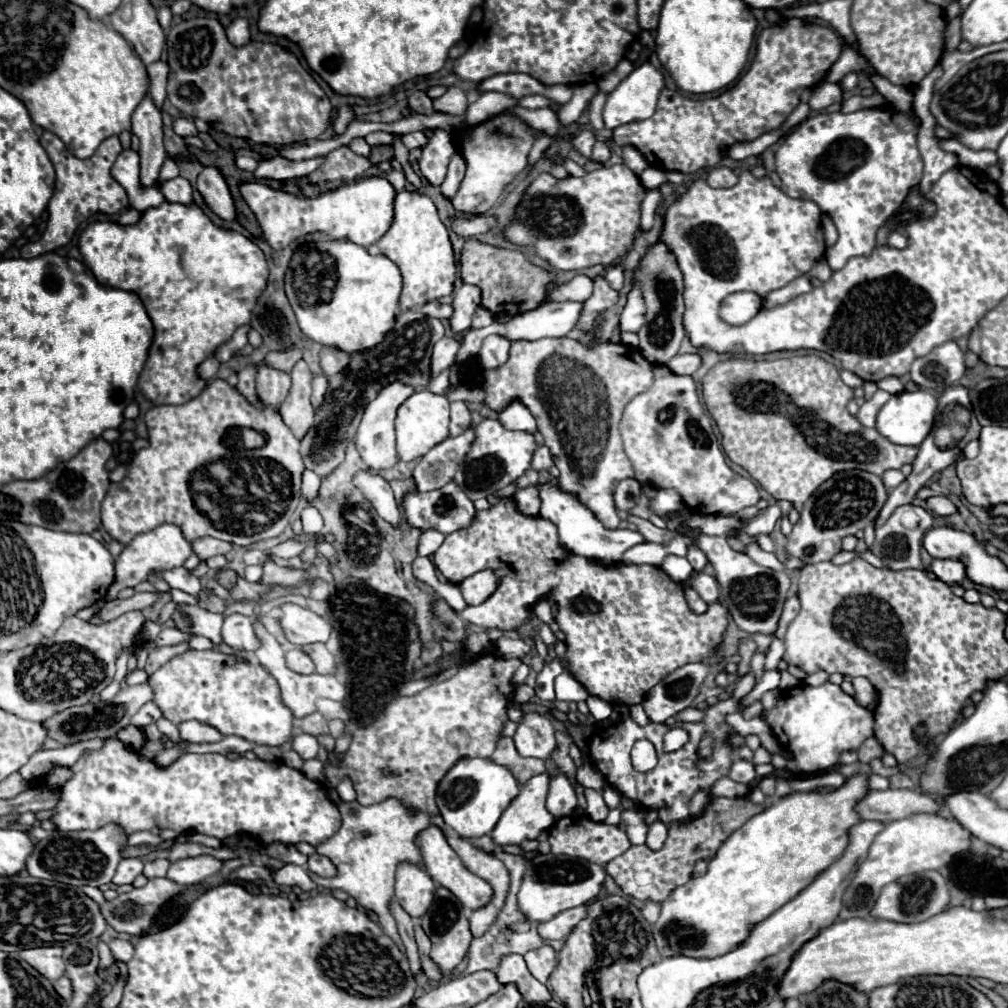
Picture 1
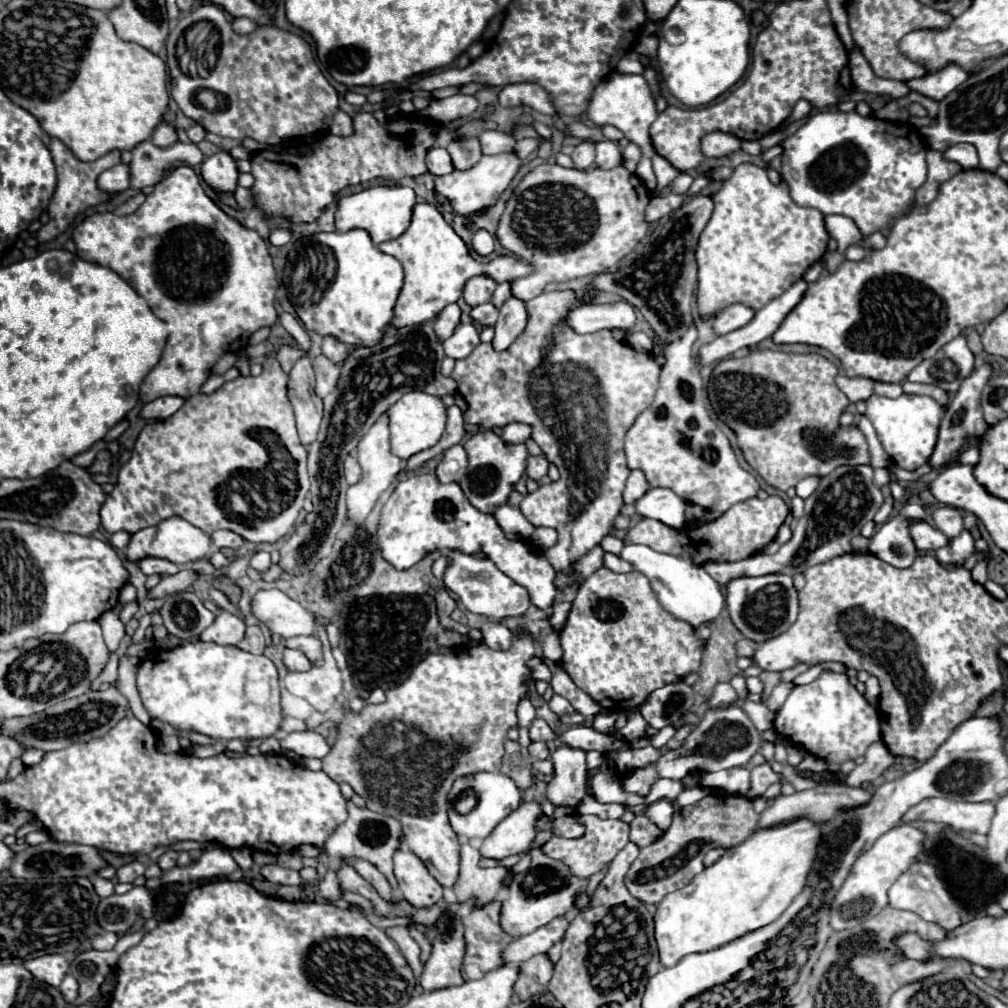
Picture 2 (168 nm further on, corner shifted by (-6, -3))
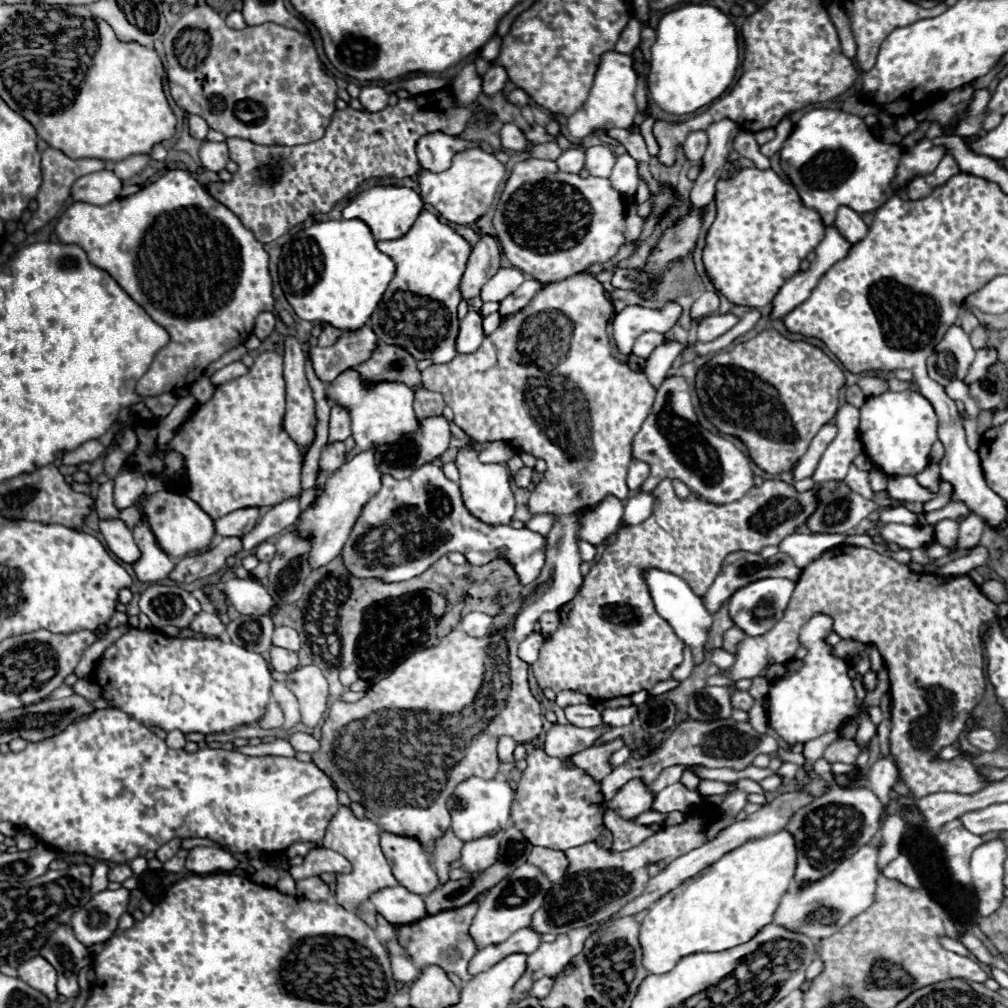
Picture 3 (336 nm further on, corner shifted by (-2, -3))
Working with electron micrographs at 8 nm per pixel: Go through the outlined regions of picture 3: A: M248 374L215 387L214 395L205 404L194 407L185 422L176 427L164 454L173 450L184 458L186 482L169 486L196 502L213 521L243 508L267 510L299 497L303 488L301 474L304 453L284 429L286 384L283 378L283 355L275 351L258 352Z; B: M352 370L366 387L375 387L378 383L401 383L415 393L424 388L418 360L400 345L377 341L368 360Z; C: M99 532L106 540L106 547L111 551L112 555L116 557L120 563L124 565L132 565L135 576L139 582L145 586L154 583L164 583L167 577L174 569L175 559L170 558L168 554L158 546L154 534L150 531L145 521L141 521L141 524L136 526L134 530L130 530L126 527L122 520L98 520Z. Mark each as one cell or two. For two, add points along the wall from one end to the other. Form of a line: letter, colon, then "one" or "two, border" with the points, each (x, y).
A: one
B: one
C: two, border (133, 530), (133, 539), (139, 547), (141, 556), (132, 565)

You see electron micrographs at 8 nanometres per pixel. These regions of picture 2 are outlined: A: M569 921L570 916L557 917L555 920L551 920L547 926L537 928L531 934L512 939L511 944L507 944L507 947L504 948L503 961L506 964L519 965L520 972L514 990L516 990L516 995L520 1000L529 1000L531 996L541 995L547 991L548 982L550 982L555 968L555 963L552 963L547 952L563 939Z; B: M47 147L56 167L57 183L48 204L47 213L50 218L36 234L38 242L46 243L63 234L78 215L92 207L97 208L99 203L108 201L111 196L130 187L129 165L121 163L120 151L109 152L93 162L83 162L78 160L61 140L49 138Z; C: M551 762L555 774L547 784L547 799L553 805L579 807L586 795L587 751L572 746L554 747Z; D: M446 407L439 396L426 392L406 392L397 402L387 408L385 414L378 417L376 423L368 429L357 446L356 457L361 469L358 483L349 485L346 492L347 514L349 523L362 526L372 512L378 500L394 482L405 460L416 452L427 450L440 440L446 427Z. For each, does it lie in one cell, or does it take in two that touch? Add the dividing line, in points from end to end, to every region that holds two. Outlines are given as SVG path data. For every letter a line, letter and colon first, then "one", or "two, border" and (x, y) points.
A: two, border (546, 953), (532, 955), (519, 965)
B: two, border (120, 163), (108, 167), (96, 178), (97, 185), (110, 196)
C: one
D: two, border (385, 413), (389, 434), (389, 447), (393, 453), (404, 461)

